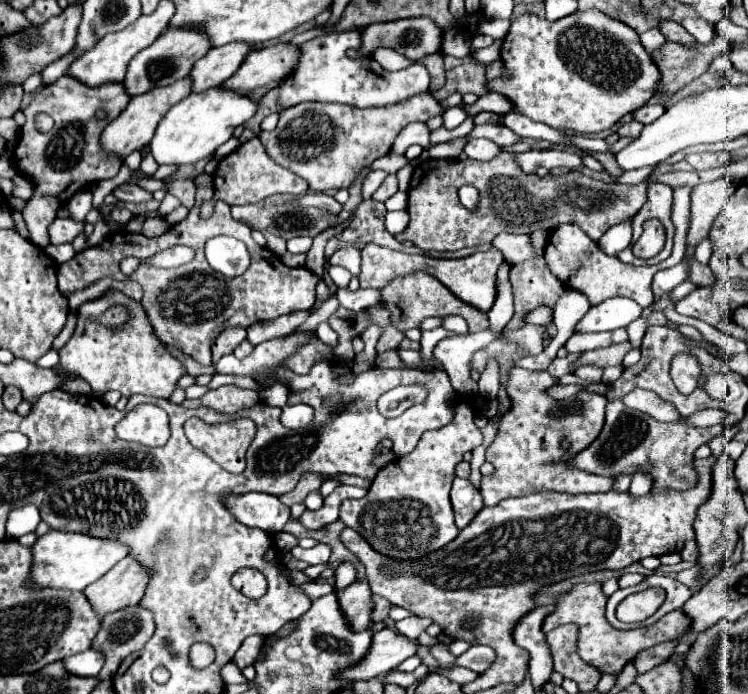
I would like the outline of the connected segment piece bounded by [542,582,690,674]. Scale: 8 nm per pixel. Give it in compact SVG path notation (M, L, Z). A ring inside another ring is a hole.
M580 582L576 584L570 592L560 594L556 600L556 608L554 612L550 612L544 618L542 624L542 632L550 632L554 628L558 628L560 624L576 624L580 628L580 658L594 666L598 672L602 674L620 674L624 664L630 662L638 652L652 648L660 642L666 640L678 640L680 636L684 636L690 630L690 620L686 620L686 616L676 610L676 612L668 612L668 616L662 616L656 624L648 626L648 628L638 628L638 630L616 630L612 628L606 618L604 618L604 604L606 604L606 594L602 592L602 586L598 582Z

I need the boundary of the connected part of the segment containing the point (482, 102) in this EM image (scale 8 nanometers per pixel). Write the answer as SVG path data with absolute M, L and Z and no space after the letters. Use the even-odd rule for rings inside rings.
M496 92L486 94L472 105L466 105L461 102L459 106L466 110L466 114L468 114L468 116L476 115L482 111L490 111L498 115L504 115L513 109L513 105L507 97Z

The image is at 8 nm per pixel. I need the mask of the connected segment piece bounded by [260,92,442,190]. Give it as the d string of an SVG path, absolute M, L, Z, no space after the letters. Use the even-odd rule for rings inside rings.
M430 92L382 108L304 102L284 110L278 126L272 132L262 132L260 140L274 162L302 176L312 190L348 188L364 168L390 152L392 140L398 136L400 128L410 122L426 122L434 114L442 114L442 110L440 102Z

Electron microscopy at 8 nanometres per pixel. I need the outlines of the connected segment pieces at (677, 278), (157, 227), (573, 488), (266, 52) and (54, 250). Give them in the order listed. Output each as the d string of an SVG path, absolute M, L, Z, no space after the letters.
M694 246L686 248L686 256L680 264L676 264L674 268L668 270L660 270L652 281L652 290L656 298L660 298L664 292L670 292L672 288L676 288L680 282L684 282L688 278L688 260L690 256L694 256Z
M144 220L140 234L148 236L148 238L158 238L158 236L162 236L168 228L170 228L170 224L168 224L166 220Z
M514 368L510 372L508 380L508 396L512 398L512 406L508 414L500 420L498 434L490 448L486 450L486 460L494 466L492 476L482 476L480 494L486 506L496 506L500 500L510 496L528 496L532 492L566 492L566 494L582 494L582 492L608 492L612 490L614 476L596 476L590 472L580 472L578 468L568 468L564 460L570 460L576 456L576 452L582 452L596 436L600 434L600 428L604 426L604 408L608 404L606 396L596 396L592 392L578 392L576 396L568 400L552 400L546 390L550 386L558 384L558 378L546 374L546 372L532 372L524 368Z
M288 42L252 50L242 68L230 76L228 82L224 82L224 88L234 88L252 100L260 100L268 90L276 88L284 76L292 74L298 58L300 48Z
M60 244L60 246L48 246L44 248L44 252L48 252L48 256L52 256L52 260L58 264L58 262L66 262L68 258L74 258L74 248L72 244Z

